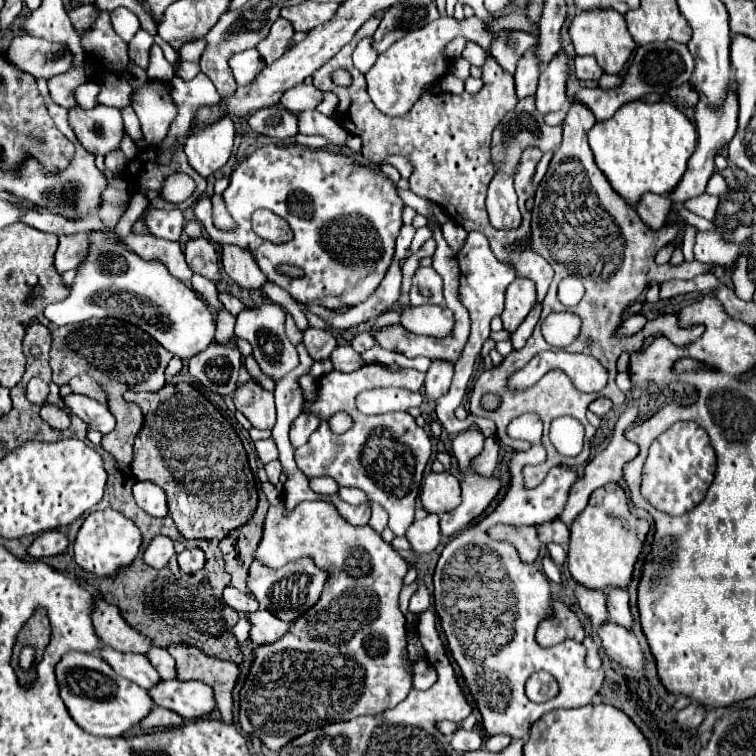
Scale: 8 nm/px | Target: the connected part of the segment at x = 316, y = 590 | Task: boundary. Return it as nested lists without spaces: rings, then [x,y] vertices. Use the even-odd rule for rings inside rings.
[[[302,558],[302,560],[296,560],[296,562],[286,564],[286,566],[280,568],[280,570],[270,570],[270,568],[266,568],[264,564],[254,562],[254,564],[250,566],[250,570],[248,570],[246,586],[248,586],[248,590],[252,592],[252,596],[254,596],[268,612],[272,612],[274,616],[278,616],[278,618],[284,620],[284,622],[292,622],[292,620],[296,620],[302,612],[306,612],[312,604],[316,604],[316,600],[320,598],[324,580],[326,580],[326,572],[318,570],[312,560]]]

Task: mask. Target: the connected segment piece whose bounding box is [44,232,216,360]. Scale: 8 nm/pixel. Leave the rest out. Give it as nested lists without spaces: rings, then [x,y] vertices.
[[[100,232],[92,234],[90,258],[78,268],[78,276],[70,286],[70,296],[50,304],[44,310],[44,316],[56,326],[106,316],[126,320],[184,360],[208,348],[216,334],[210,306],[190,286],[174,278],[160,262],[146,262],[132,250],[108,242]]]

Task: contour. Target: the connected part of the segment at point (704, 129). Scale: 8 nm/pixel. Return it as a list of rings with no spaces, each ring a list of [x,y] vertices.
[[[728,92],[728,98],[724,102],[724,108],[722,110],[712,110],[708,104],[704,104],[700,100],[698,108],[696,108],[696,128],[698,128],[698,146],[694,150],[694,154],[690,156],[688,160],[688,170],[684,172],[684,180],[680,180],[680,186],[676,186],[676,192],[672,192],[672,196],[668,196],[674,204],[682,204],[694,196],[700,196],[706,192],[706,184],[708,184],[708,178],[712,176],[712,170],[714,170],[714,156],[716,152],[728,144],[738,128],[736,124],[738,120],[738,100],[736,100],[736,94],[734,92]]]

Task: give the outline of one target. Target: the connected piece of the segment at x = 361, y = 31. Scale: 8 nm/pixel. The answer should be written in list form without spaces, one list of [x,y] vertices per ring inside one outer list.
[[[372,16],[370,20],[366,20],[366,22],[358,28],[358,32],[356,32],[356,36],[354,36],[354,42],[352,42],[352,44],[358,44],[364,36],[372,36],[372,34],[376,32],[378,24],[380,24],[380,16]]]

